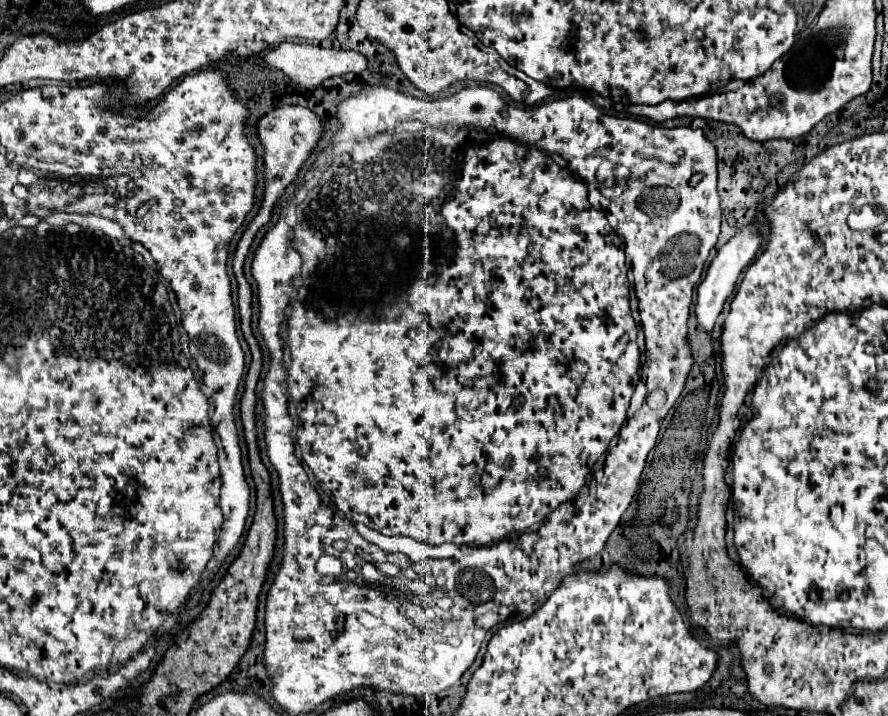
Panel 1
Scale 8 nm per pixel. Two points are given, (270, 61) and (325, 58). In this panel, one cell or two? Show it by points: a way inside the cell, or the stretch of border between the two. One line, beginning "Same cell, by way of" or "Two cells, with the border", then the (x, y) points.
Same cell, by way of (300, 63)

